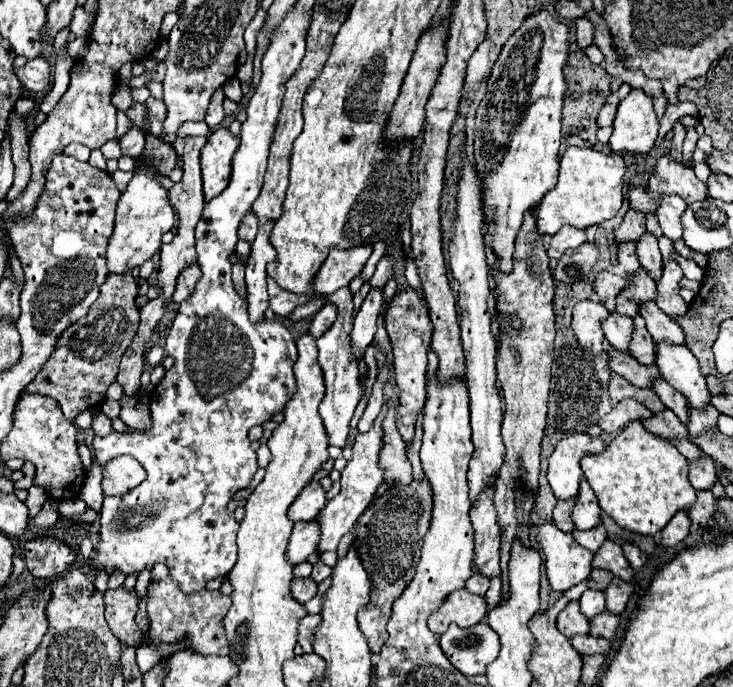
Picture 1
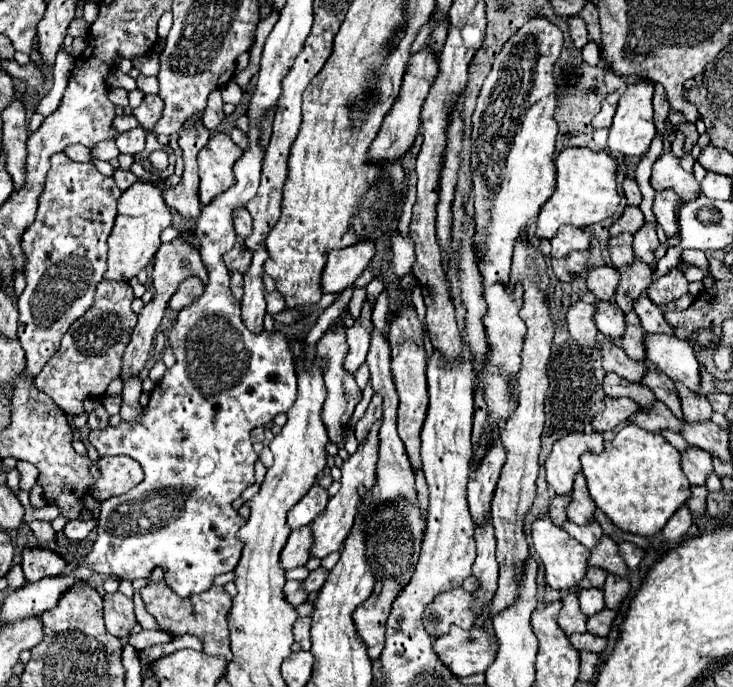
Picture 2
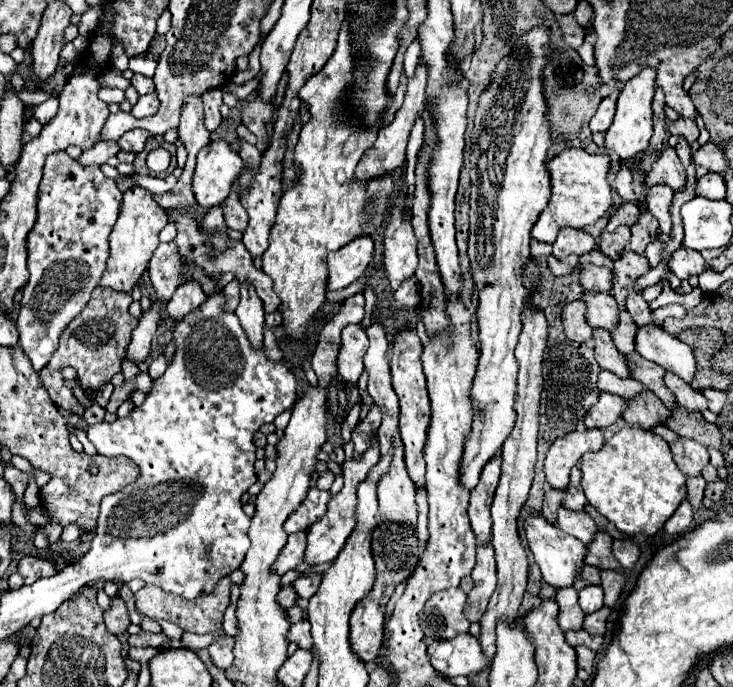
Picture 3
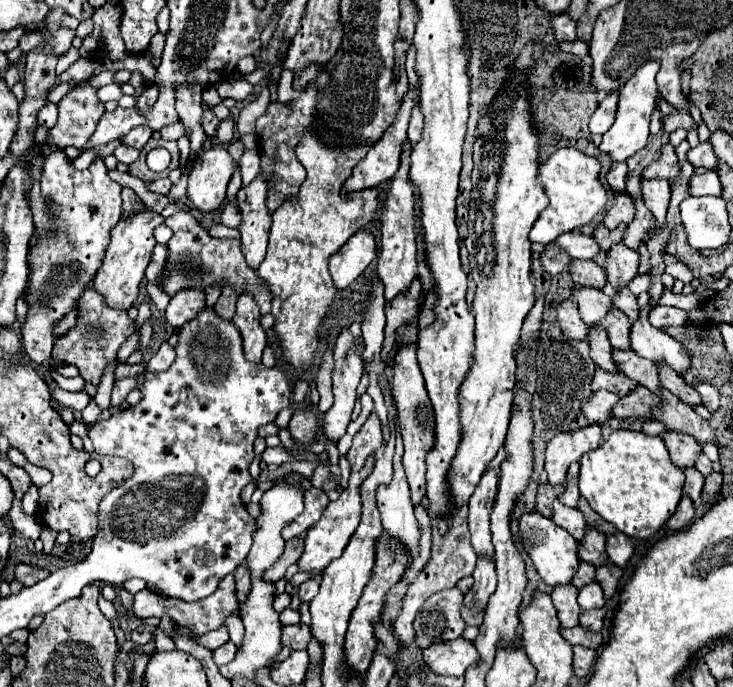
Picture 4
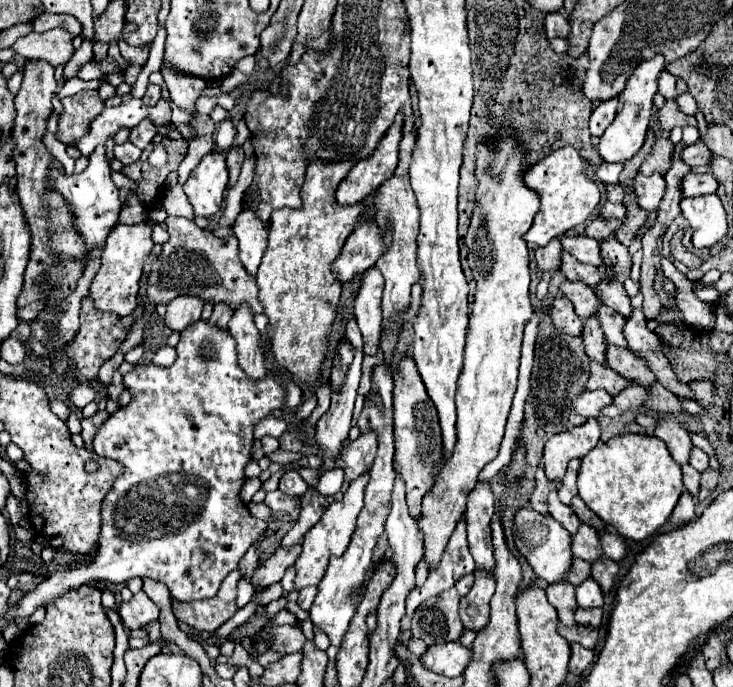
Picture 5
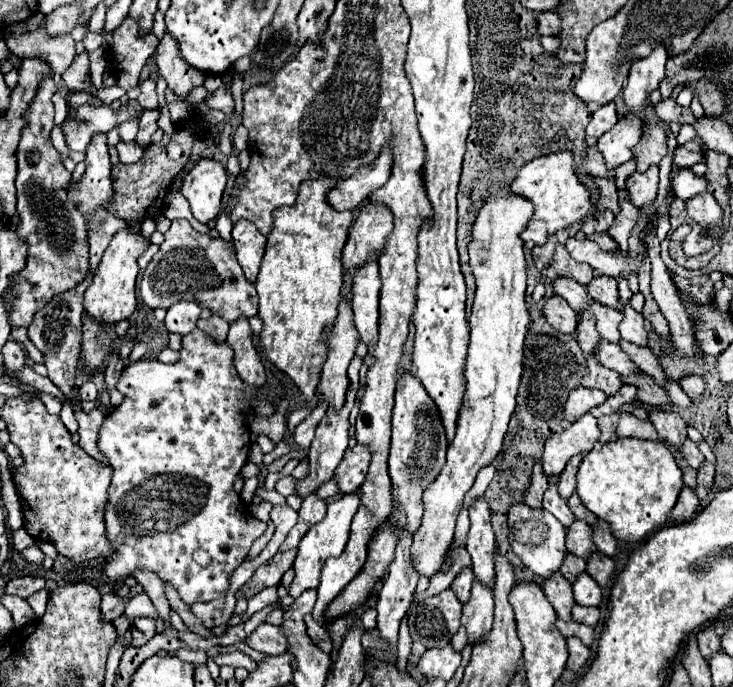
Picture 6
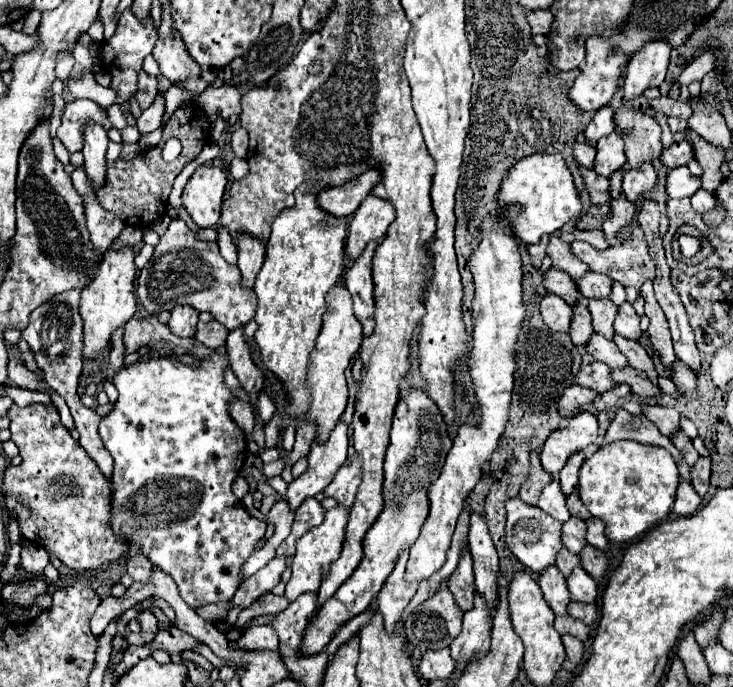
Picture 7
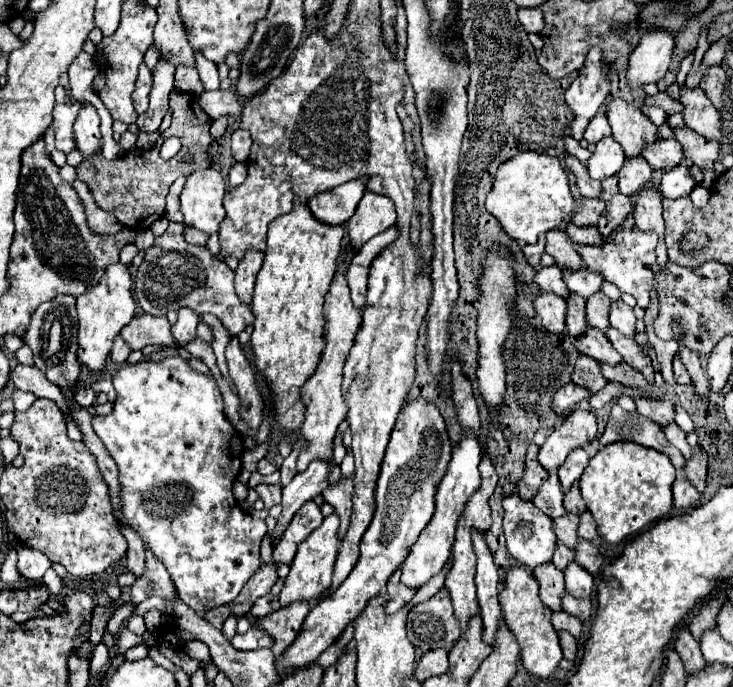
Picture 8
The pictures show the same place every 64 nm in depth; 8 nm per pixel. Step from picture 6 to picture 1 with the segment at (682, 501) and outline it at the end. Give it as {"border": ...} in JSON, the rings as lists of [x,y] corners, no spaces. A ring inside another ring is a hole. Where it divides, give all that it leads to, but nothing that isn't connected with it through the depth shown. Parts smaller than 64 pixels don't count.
{"border":[[[682,510],[680,514],[676,514],[676,516],[666,524],[666,528],[662,530],[662,544],[664,544],[664,546],[676,546],[678,542],[682,542],[682,540],[688,536],[690,524],[692,524],[692,522],[690,522],[686,510]]]}

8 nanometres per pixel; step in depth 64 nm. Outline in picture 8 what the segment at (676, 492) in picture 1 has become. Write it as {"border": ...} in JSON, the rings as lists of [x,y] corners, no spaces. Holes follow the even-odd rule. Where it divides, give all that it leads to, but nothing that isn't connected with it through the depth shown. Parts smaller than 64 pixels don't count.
{"border":[[[614,442],[590,458],[580,478],[580,492],[594,516],[600,538],[608,544],[618,544],[670,514],[674,480],[676,468],[662,452],[636,442]]]}

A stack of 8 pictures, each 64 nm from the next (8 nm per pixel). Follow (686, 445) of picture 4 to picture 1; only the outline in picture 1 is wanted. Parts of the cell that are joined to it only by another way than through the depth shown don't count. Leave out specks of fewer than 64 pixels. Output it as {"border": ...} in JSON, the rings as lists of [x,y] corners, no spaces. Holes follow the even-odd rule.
{"border":[[[700,456],[698,460],[688,464],[688,480],[696,490],[710,490],[710,486],[716,482],[716,468],[714,462],[706,456]]]}

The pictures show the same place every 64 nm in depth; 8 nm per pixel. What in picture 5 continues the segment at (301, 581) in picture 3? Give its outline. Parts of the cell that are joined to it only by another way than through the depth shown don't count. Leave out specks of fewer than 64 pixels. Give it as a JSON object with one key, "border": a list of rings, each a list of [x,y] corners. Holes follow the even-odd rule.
{"border":[[[308,586],[308,588],[304,588],[304,590],[300,590],[300,594],[298,594],[298,606],[300,608],[304,608],[304,610],[308,610],[310,606],[312,606],[312,600],[314,600],[314,596],[316,596],[316,586]]]}

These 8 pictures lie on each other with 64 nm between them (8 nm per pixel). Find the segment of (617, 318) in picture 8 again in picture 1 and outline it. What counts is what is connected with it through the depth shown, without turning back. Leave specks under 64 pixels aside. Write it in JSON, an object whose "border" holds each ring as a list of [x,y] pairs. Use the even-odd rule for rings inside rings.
{"border":[[[656,344],[656,362],[662,378],[682,392],[696,408],[710,404],[710,392],[696,356],[684,344]]]}

